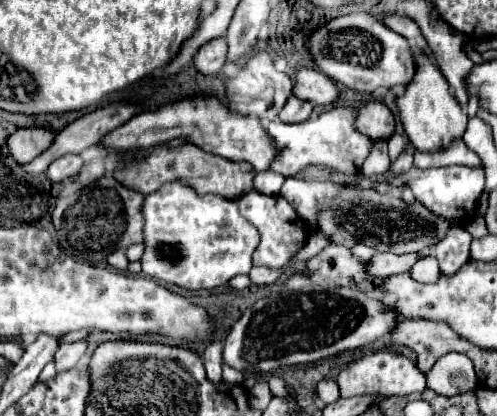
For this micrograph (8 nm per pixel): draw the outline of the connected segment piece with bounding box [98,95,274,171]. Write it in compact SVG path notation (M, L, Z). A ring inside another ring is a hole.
M210 95L184 97L180 101L162 105L154 111L140 113L122 127L110 131L110 135L106 135L98 147L148 149L172 139L184 139L184 141L188 139L192 145L200 147L202 151L226 157L230 161L248 161L256 171L266 171L274 155L274 143L266 139L266 131L262 131L260 119L242 117L230 111L224 103L220 103L218 97L210 97Z

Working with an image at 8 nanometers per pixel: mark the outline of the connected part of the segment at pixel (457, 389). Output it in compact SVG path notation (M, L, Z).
M462 353L442 355L434 363L434 367L428 373L424 373L424 377L428 389L446 397L470 391L478 385L472 361Z

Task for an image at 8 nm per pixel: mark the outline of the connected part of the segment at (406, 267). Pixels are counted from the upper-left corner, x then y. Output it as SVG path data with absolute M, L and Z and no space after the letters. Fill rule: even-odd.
M430 248L425 253L411 253L397 255L394 253L378 253L372 257L370 261L370 273L374 277L390 277L390 275L398 275L398 273L406 273L412 269L412 265L419 258L429 255Z

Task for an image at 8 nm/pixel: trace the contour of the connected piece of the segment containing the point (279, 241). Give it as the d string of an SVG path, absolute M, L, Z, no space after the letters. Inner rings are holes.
M250 191L242 199L238 199L238 209L240 209L240 215L246 221L250 221L260 233L260 243L252 255L254 265L264 265L264 267L274 267L274 269L284 267L294 257L294 253L304 247L306 237L308 237L306 227L294 215L294 209L286 203L286 199L282 199L280 195L268 197L258 191Z

